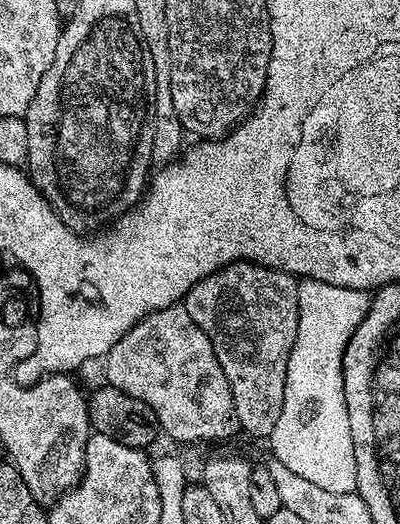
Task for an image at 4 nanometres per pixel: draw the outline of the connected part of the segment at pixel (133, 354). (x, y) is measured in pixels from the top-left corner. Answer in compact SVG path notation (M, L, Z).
M180 304L151 312L103 357L104 380L141 399L157 415L163 435L180 444L224 440L238 432L232 384L226 378L210 338Z

